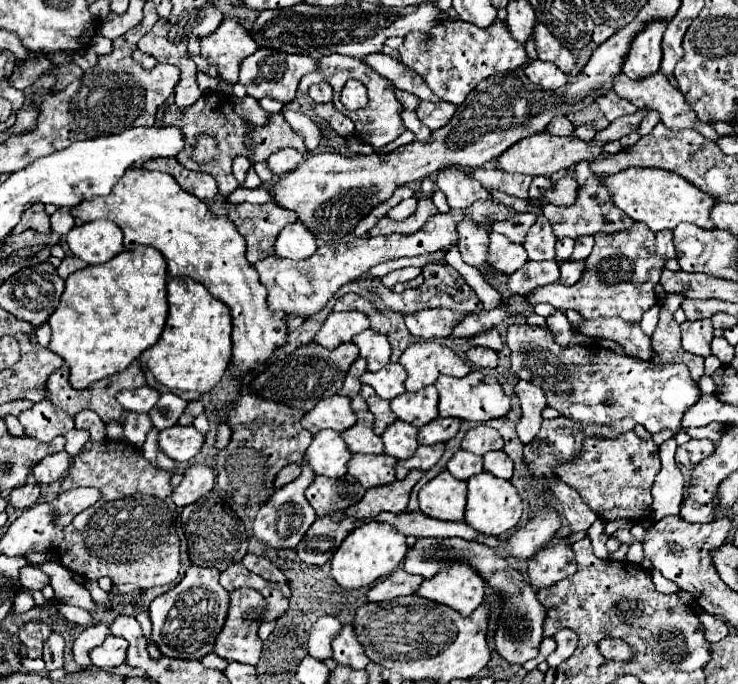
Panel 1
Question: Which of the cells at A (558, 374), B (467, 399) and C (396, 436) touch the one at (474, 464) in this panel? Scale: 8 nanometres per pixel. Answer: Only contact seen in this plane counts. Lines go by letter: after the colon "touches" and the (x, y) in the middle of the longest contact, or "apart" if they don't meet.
A: apart
B: apart
C: apart

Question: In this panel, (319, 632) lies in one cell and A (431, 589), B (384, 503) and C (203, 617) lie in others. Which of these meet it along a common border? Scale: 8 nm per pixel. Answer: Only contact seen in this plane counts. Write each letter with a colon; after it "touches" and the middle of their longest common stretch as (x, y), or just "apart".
A: apart
B: apart
C: apart

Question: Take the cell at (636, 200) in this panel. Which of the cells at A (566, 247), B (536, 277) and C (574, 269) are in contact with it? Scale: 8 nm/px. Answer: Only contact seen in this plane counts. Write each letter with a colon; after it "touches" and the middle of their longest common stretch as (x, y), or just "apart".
A: apart
B: apart
C: apart

